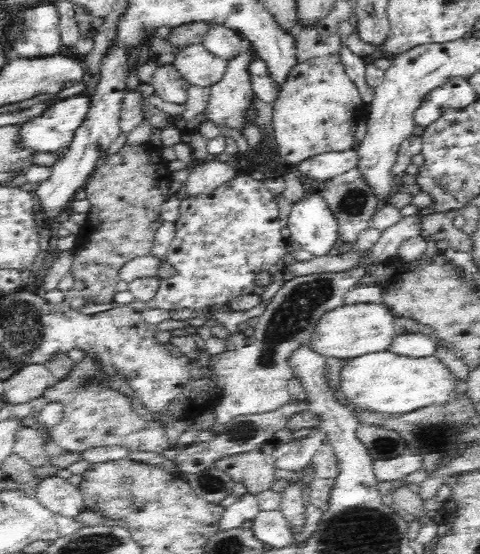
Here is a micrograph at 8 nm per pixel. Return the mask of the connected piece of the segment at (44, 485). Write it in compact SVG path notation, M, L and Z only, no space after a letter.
M58 476L42 479L32 497L55 515L72 518L82 511L83 498L78 486Z

